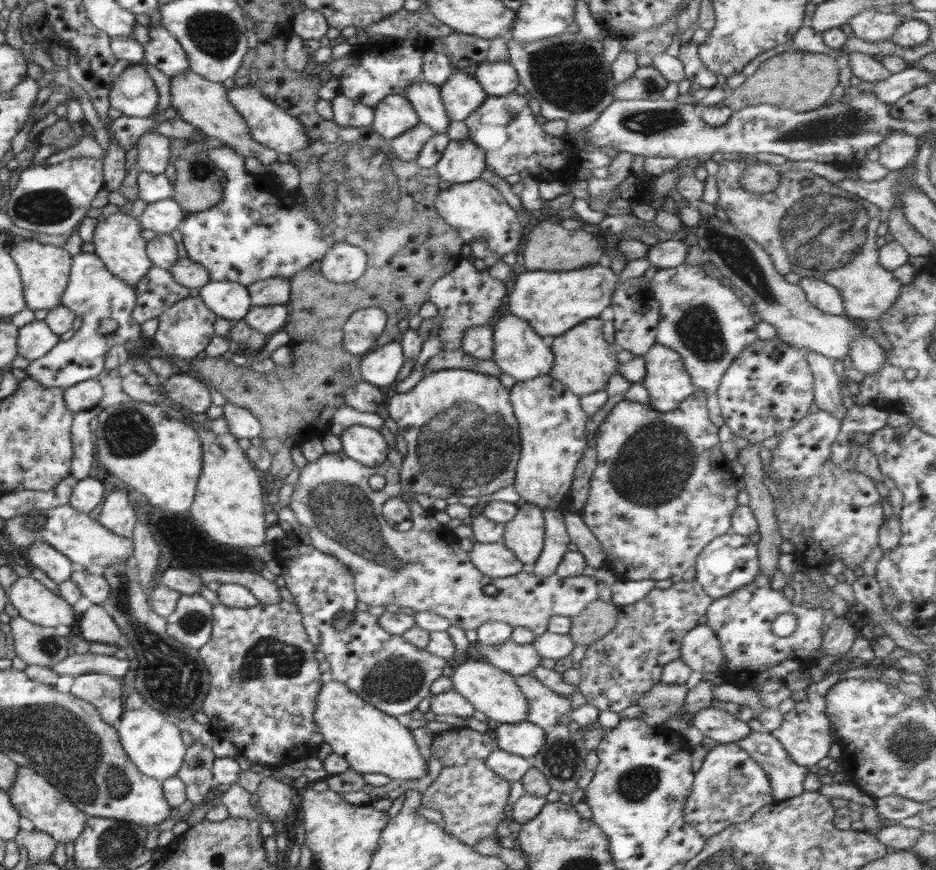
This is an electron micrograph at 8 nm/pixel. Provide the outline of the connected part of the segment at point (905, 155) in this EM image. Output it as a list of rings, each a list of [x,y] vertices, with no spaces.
[[[892,132],[878,146],[879,163],[889,171],[905,169],[919,150],[918,138],[902,132]]]

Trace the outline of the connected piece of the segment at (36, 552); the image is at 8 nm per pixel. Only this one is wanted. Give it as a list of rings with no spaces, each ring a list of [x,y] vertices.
[[[34,541],[25,555],[29,558],[30,566],[40,568],[56,584],[70,579],[72,571],[77,567],[62,552],[58,552],[44,541]]]

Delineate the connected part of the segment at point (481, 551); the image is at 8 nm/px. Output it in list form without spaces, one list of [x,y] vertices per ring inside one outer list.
[[[476,542],[469,552],[472,564],[484,576],[504,578],[514,576],[523,570],[523,564],[505,544]]]

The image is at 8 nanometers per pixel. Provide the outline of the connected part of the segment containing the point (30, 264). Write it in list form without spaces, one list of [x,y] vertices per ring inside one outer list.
[[[19,238],[14,241],[9,254],[20,271],[27,308],[35,311],[61,304],[62,293],[69,281],[69,268],[72,265],[72,256],[64,247]]]

